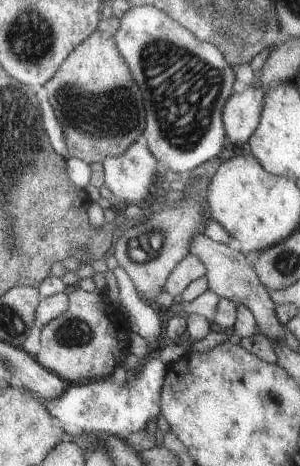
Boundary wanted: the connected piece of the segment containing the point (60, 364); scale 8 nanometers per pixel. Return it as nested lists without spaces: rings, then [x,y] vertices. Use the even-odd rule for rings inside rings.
[[[73,290],[69,295],[69,306],[58,317],[43,325],[40,334],[40,352],[35,360],[47,370],[54,372],[69,384],[89,381],[105,381],[112,378],[114,370],[120,366],[129,350],[130,328],[125,311],[112,303],[107,295],[95,290]]]

